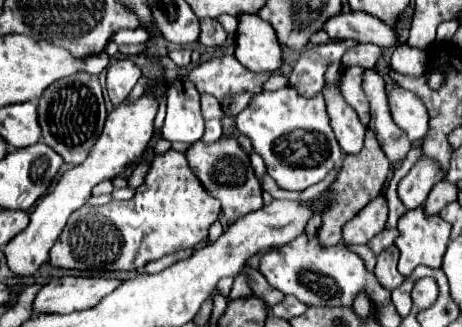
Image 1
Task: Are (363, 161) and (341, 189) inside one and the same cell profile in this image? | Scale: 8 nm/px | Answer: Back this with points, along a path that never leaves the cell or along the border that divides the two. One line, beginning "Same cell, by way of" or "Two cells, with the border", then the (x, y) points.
Same cell, by way of (354, 175)

